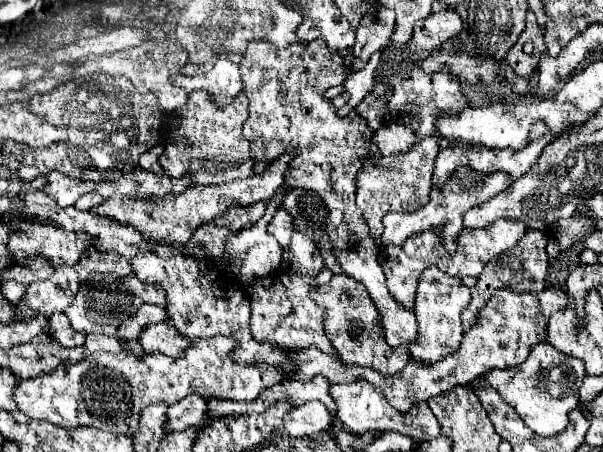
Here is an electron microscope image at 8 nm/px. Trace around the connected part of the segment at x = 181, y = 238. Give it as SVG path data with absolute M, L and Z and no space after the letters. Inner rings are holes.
M285 153L281 157L277 157L275 161L271 161L265 169L263 175L255 175L249 179L237 179L225 185L193 185L187 191L183 191L181 195L165 195L163 199L155 199L155 201L145 201L145 199L125 199L125 197L111 197L107 201L103 201L101 205L93 207L91 211L103 217L111 217L117 219L123 225L131 225L137 231L141 231L141 235L145 239L151 241L165 241L165 243L177 243L177 245L185 245L191 235L197 231L197 227L201 227L201 223L209 223L215 217L223 215L227 209L237 207L249 207L257 201L269 201L277 189L283 185L283 173L287 171L289 161L293 159L293 153Z

